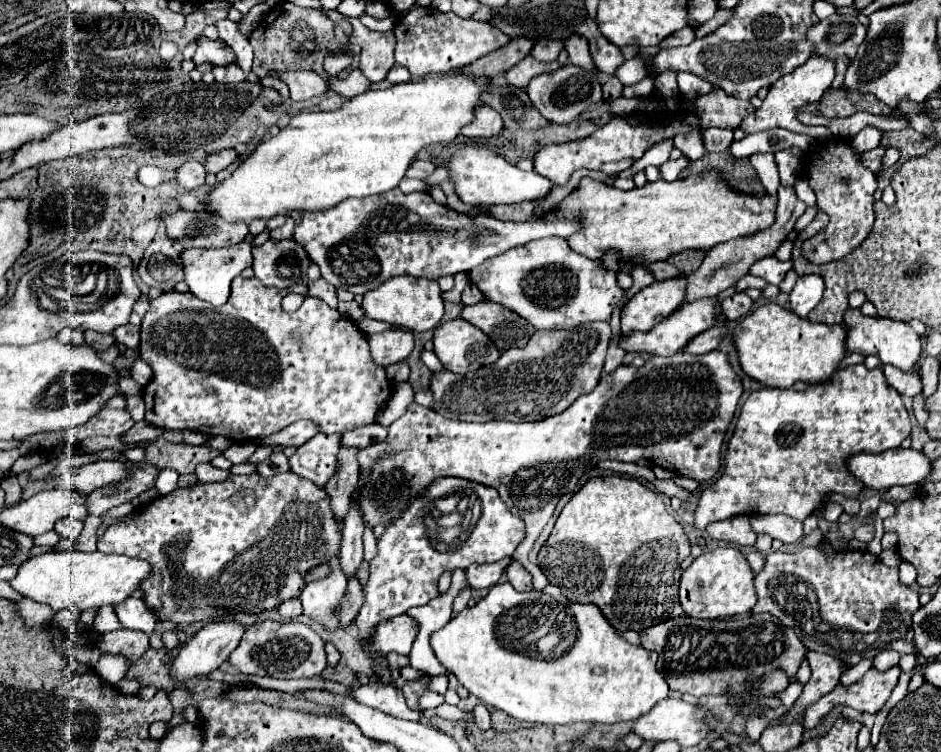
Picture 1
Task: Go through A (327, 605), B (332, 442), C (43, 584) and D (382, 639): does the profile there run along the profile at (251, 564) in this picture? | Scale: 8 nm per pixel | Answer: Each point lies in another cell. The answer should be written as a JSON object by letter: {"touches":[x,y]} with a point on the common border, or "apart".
{"A":{"touches":[302,589]},"B":{"touches":[306,479]},"C":{"touches":[130,556]},"D":"apart"}

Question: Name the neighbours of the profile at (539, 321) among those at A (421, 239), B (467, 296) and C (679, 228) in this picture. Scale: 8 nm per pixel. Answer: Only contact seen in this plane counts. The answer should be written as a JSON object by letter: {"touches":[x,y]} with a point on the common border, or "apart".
{"A":{"touches":[516,246]},"B":{"touches":[479,290]},"C":{"touches":[580,253]}}

